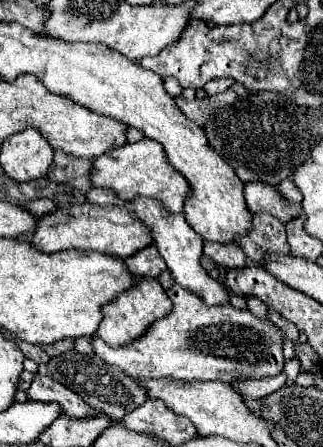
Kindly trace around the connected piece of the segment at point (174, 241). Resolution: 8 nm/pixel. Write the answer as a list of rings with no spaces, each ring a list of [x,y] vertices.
[[[138,197],[134,201],[134,211],[136,211],[138,219],[142,223],[146,223],[146,227],[150,227],[154,243],[156,243],[160,255],[164,257],[164,261],[166,261],[172,277],[176,279],[176,283],[180,283],[182,287],[192,289],[194,293],[198,293],[208,305],[220,305],[220,303],[228,303],[230,301],[228,293],[224,291],[224,287],[216,279],[210,279],[208,273],[202,269],[200,257],[202,257],[204,241],[186,223],[184,213],[170,213],[170,211],[166,211],[166,207],[158,199],[152,199],[152,197],[142,197],[142,199]]]

